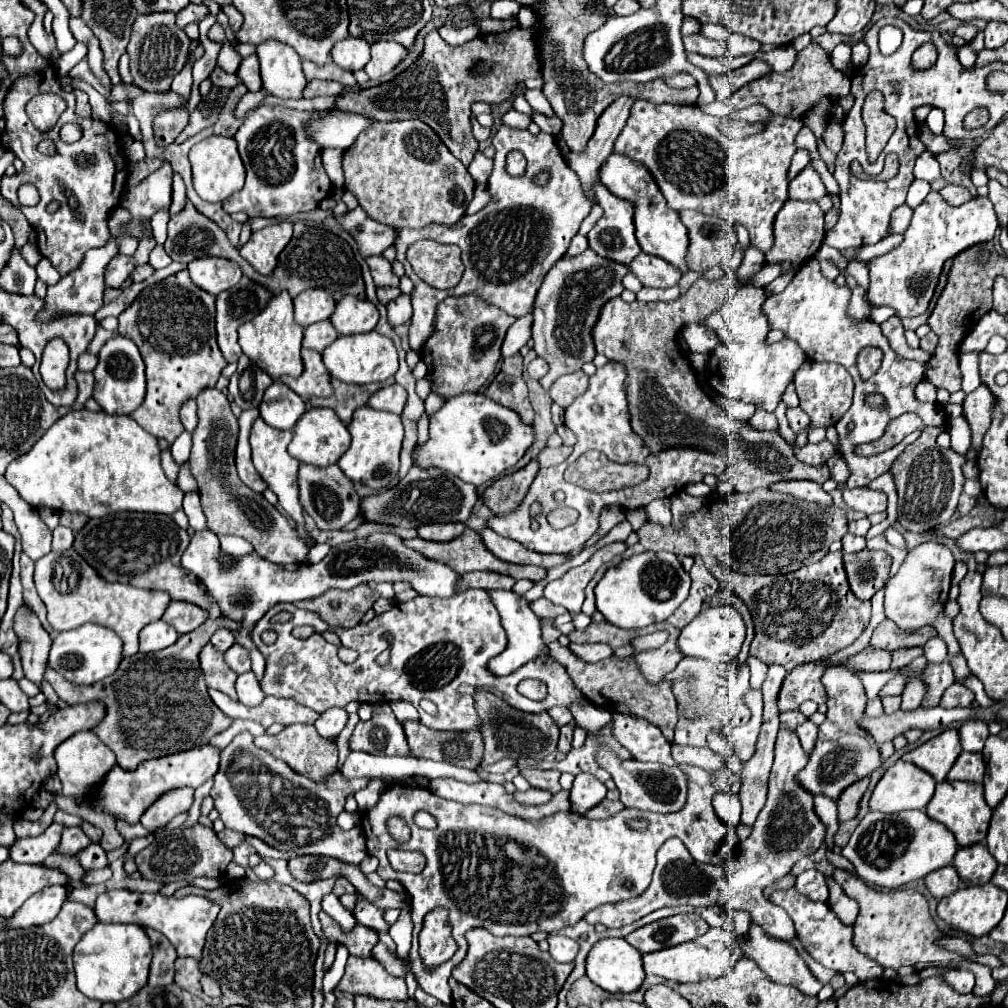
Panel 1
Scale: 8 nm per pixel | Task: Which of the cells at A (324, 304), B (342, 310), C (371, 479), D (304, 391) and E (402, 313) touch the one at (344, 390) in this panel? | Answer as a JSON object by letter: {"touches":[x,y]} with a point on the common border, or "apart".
{"A":"apart","B":"apart","C":{"touches":[353,413]},"D":{"touches":[324,396]},"E":"apart"}

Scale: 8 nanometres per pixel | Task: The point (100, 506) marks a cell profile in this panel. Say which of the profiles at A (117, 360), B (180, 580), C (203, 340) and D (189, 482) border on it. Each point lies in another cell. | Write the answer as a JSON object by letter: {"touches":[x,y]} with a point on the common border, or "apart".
{"A":{"touches":[114,414]},"B":{"touches":[130,511]},"C":{"touches":[142,427]},"D":{"touches":[179,487]}}

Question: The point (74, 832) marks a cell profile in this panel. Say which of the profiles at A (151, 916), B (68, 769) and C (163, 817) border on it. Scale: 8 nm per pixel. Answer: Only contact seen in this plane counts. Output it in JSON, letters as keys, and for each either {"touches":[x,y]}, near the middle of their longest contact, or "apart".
{"A":"apart","B":"apart","C":"apart"}

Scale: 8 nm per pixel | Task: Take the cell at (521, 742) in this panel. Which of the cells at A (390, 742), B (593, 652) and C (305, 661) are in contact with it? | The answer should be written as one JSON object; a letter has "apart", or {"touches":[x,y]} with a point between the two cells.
{"A":"apart","B":"apart","C":{"touches":[504,701]}}

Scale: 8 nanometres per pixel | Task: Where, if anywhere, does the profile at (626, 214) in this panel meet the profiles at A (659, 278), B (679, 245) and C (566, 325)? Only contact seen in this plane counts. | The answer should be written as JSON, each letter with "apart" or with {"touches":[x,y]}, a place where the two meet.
{"A":{"touches":[634,258]},"B":{"touches":[633,212]},"C":{"touches":[608,259]}}

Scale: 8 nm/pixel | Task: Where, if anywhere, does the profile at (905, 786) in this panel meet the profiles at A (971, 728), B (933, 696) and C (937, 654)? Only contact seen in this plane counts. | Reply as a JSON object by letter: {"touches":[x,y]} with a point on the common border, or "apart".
{"A":"apart","B":"apart","C":"apart"}

